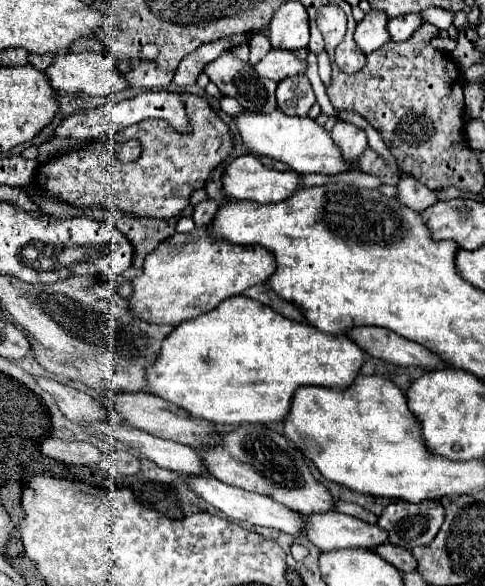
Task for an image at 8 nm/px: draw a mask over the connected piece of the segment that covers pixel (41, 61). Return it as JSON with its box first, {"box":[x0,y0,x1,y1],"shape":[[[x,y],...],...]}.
{"box":[31,53,55,71],"shape":[[[31,53],[31,65],[33,67],[37,67],[39,71],[43,71],[43,69],[47,69],[51,63],[53,63],[53,59],[55,59],[55,53],[47,53],[47,55],[33,55]]]}

